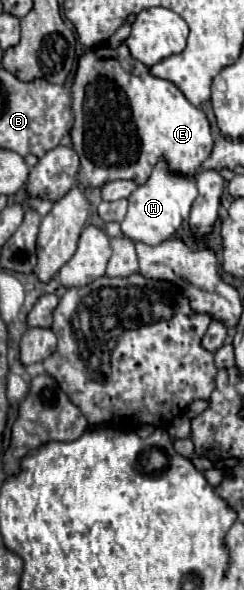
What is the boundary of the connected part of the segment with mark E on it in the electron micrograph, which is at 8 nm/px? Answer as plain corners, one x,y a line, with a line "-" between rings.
125,43
117,49
93,47
79,57
71,109
75,117
71,143
81,161
77,179
83,187
103,187
113,179
145,183
161,155
175,171
193,177
213,147
205,113
193,107
171,81
151,75
147,65
135,61

